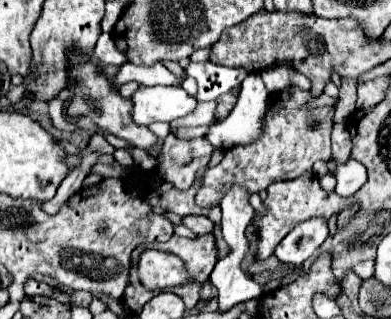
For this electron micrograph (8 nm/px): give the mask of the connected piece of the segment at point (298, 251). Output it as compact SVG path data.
M311 218L297 224L275 248L275 256L291 266L303 264L329 236L329 228L323 218Z

